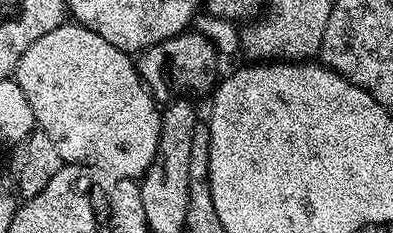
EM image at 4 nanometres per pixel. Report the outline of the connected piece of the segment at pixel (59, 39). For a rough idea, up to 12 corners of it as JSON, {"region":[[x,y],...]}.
{"region":[[77,21],[16,78],[63,164],[141,180],[162,111],[135,60]]}

